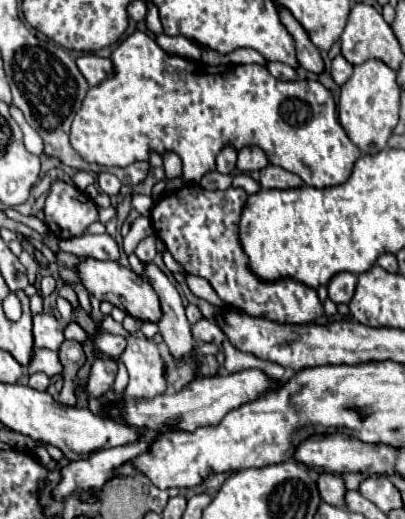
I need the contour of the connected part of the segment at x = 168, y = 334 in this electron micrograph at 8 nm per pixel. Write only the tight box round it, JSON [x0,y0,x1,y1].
[146,263,198,359]

